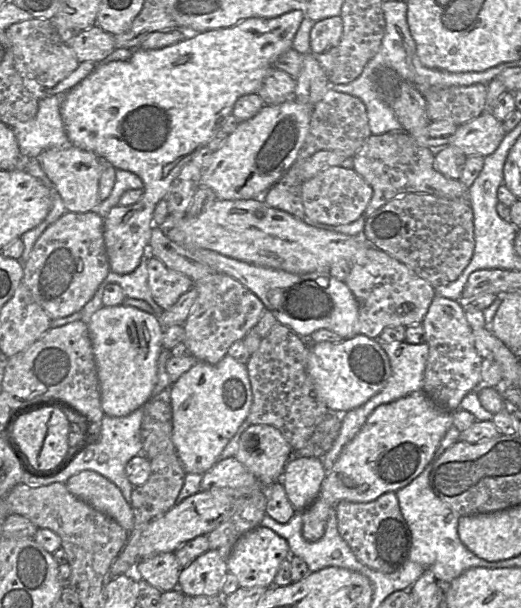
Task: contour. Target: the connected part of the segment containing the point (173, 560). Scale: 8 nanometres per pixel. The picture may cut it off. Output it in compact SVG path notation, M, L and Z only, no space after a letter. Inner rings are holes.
M162 553L139 561L134 567L134 575L161 592L168 592L178 588L182 569L175 553Z

